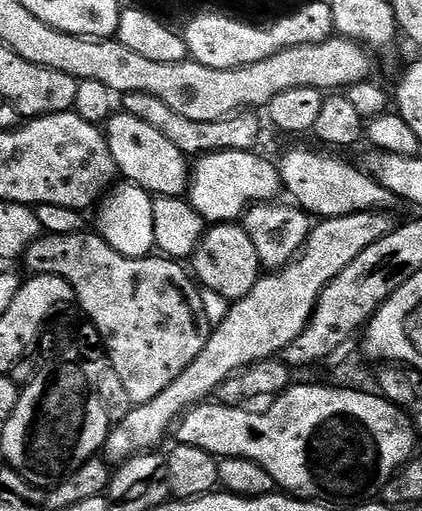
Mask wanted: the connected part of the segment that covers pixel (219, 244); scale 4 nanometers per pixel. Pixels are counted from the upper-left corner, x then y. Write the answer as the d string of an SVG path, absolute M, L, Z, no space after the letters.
M239 222L209 226L190 257L190 271L203 290L218 293L229 301L246 297L246 293L250 293L250 289L254 289L262 277L258 249L254 249L254 241L250 241Z

